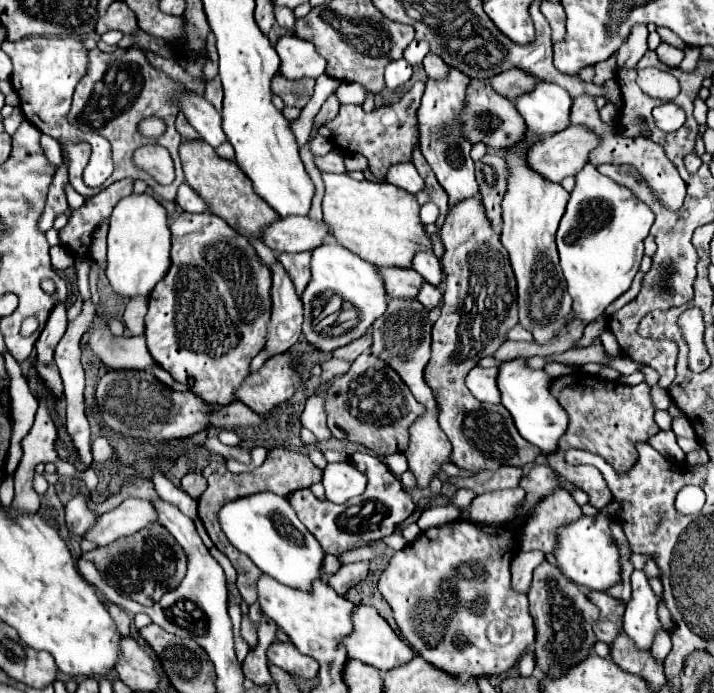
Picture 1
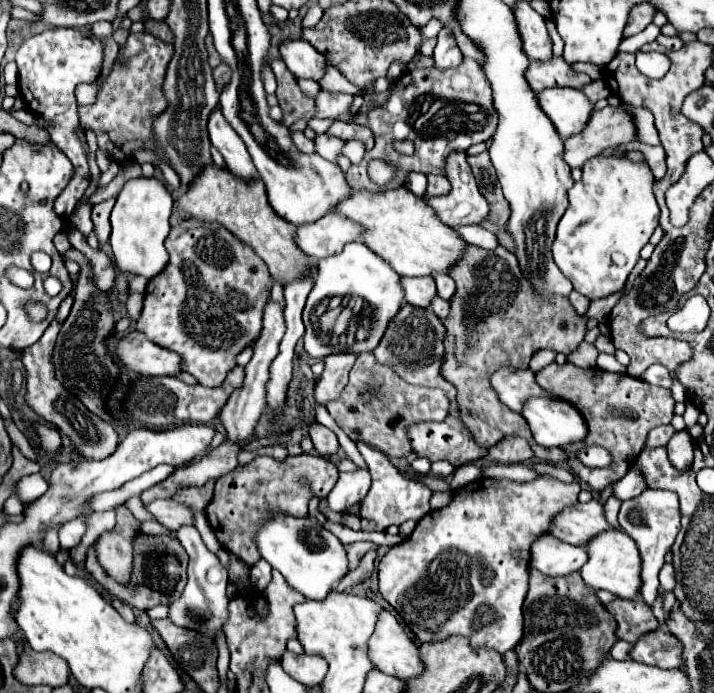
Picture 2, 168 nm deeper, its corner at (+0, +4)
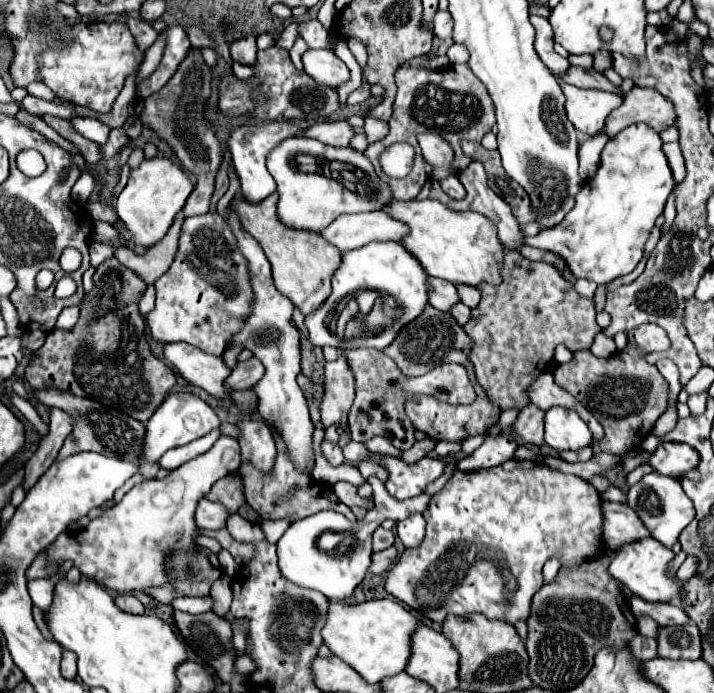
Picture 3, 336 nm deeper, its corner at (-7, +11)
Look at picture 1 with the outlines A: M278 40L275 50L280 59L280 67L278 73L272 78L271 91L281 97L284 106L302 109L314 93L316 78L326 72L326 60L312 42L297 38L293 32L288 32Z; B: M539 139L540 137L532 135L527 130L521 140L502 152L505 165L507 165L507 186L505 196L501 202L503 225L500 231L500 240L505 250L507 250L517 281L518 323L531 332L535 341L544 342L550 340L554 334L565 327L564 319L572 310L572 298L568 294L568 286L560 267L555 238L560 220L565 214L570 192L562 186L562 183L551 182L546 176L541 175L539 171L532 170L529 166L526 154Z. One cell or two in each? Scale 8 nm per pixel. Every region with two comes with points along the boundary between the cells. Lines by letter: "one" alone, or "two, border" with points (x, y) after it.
A: two, border (278, 73), (288, 79), (299, 79), (302, 77), (315, 79)
B: one

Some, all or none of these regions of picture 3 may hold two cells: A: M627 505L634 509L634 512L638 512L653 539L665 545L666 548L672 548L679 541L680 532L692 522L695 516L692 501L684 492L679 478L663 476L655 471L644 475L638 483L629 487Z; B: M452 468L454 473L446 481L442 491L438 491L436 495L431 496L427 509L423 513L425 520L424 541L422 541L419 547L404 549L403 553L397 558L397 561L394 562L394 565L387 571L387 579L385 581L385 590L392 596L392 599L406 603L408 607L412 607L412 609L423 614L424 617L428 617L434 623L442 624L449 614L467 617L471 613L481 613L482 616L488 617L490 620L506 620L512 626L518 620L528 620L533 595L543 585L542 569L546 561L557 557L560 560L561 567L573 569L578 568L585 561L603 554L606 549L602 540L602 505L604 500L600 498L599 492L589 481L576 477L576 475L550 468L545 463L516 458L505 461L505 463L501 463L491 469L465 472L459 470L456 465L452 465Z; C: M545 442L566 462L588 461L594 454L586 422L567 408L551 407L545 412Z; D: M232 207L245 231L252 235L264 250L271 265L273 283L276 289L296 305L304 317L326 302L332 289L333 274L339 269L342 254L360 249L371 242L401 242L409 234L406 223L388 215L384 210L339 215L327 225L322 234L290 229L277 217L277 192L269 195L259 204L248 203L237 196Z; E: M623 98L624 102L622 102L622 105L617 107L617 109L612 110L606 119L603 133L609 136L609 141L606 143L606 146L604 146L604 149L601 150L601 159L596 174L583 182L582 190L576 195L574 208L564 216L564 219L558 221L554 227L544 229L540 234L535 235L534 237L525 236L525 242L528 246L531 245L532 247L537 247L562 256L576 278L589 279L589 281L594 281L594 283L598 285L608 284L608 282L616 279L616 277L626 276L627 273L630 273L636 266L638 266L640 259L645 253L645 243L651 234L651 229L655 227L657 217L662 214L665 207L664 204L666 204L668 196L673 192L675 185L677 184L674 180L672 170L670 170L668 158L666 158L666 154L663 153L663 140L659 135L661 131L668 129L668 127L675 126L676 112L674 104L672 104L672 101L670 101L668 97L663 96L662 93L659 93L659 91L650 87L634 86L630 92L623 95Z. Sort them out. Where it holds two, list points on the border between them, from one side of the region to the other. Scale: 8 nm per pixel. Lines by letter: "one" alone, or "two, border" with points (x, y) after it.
A: one
B: one
C: two, border (590, 445), (588, 444), (576, 450), (567, 449), (559, 452)
D: two, border (321, 236), (332, 244), (342, 253)
E: two, border (658, 133), (645, 122), (635, 122), (622, 128), (609, 138)

